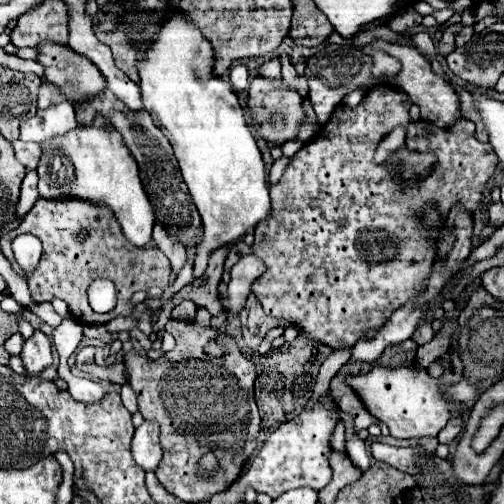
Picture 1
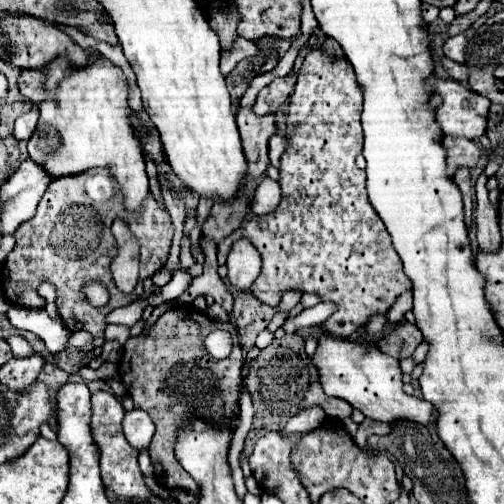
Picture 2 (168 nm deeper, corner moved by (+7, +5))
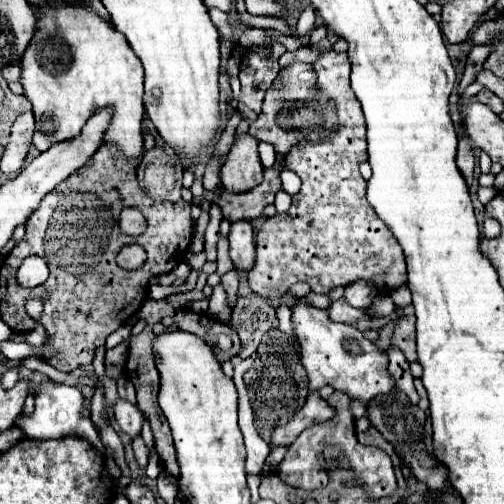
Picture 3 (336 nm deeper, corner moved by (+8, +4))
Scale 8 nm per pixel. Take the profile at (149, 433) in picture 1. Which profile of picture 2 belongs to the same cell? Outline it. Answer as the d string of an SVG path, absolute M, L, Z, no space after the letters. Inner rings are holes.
M131 410L131 412L125 412L125 418L123 418L123 434L133 448L141 450L151 444L151 438L155 434L155 424L151 422L147 412Z

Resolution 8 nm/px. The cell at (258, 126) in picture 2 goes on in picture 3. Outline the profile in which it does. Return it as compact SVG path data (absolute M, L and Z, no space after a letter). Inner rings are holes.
M250 133L238 135L220 169L222 187L232 193L248 191L262 181L262 173L264 167L258 155L258 139Z

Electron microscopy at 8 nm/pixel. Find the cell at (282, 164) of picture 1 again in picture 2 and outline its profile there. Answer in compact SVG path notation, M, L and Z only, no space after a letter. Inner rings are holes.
M261 180L257 190L255 190L255 198L253 198L253 206L251 212L261 216L261 214L269 214L277 208L277 204L281 202L281 188L275 180Z

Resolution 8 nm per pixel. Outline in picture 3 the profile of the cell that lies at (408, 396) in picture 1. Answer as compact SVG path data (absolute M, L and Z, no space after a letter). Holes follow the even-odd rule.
M304 299L296 301L292 309L292 321L296 337L300 341L302 365L308 373L310 391L330 385L336 391L350 395L352 401L360 401L368 407L368 403L372 403L372 397L396 389L396 383L388 371L388 351L382 351L372 341L362 337L356 327L330 321L326 311L310 307Z

